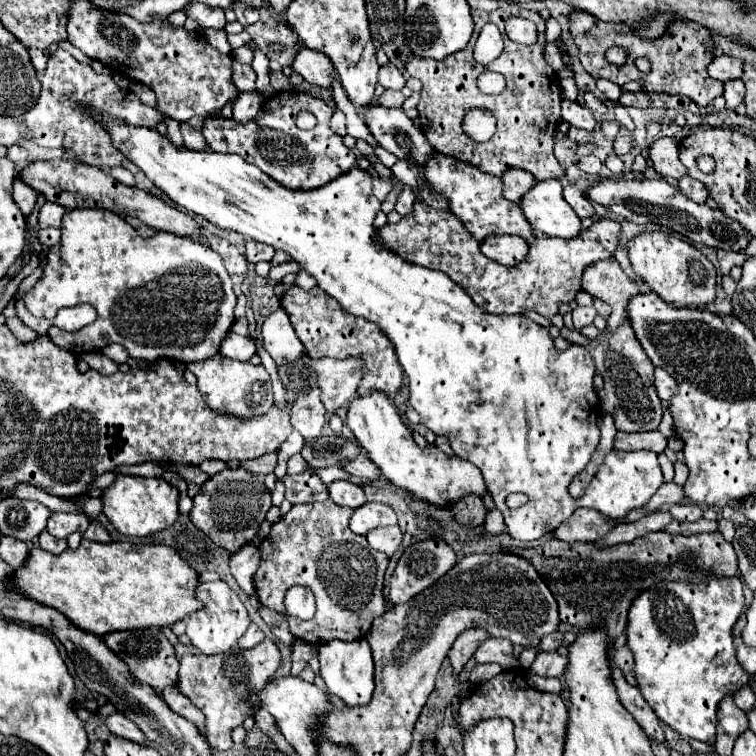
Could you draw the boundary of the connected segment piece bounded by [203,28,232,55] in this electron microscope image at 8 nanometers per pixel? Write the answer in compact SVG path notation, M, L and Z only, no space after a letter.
M204 29L203 36L210 45L219 49L221 53L225 53L226 55L231 55L232 48L228 42L227 34L223 30L215 30L215 29Z

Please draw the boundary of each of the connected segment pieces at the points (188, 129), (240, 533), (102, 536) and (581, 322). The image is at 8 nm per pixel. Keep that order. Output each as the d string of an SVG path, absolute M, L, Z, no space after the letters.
M179 123L181 127L181 135L183 135L183 141L185 141L185 147L191 149L191 151L203 151L207 149L207 143L205 143L205 137L201 131L193 129L189 123Z
M225 469L213 477L209 477L201 485L201 493L193 497L191 521L197 529L207 533L215 545L227 549L229 553L237 553L241 547L251 543L259 533L259 525L265 521L267 511L271 509L271 493L261 481L261 477L245 471L245 469Z
M91 521L89 529L83 533L83 539L87 539L87 541L97 541L97 543L109 543L109 541L111 541L109 533L101 527L99 521Z
M579 307L579 309L575 309L575 313L573 313L575 329L583 329L585 325L591 325L595 315L597 315L595 307Z

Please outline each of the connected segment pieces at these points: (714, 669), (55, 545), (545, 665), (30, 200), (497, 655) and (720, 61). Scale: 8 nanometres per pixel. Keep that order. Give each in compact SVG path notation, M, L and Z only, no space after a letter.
M739 577L699 585L673 581L661 589L647 589L631 605L627 645L635 655L637 687L657 717L683 737L713 745L719 701L749 683L735 657L731 633L743 611Z
M43 531L41 535L39 535L39 543L41 543L41 547L45 549L45 551L57 551L57 553L61 553L61 551L65 551L67 549L67 543L65 541L59 541L59 539L55 539L53 535L49 535L47 531Z
M541 651L541 653L537 653L537 657L531 665L531 671L541 677L557 677L559 679L559 677L563 677L567 663L569 663L567 657L559 655L557 651L551 651L551 653Z
M15 177L15 181L13 181L13 199L19 205L19 209L23 211L23 215L27 217L35 207L37 191L33 187L29 187L27 183L23 183L19 177Z
M493 637L483 641L483 645L475 653L475 659L477 659L477 663L497 663L503 667L503 671L519 667L519 661L513 655L511 641L493 639Z
M721 55L721 57L715 57L715 61L709 65L707 71L711 73L711 77L725 83L731 79L739 79L743 75L743 61L729 55Z

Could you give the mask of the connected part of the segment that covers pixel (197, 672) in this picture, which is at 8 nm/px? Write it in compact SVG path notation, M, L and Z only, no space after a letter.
M271 639L261 641L255 649L231 649L223 655L207 657L199 653L193 645L175 645L181 669L177 687L181 693L191 697L191 701L203 711L205 715L205 737L215 751L227 751L233 747L231 731L243 723L247 715L253 715L259 707L259 689L275 675L277 667L281 665L281 653Z

